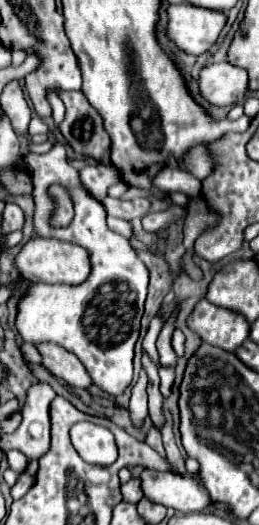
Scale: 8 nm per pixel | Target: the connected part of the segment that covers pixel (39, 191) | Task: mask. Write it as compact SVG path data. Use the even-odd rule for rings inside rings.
M56 143L48 153L36 155L28 153L26 163L30 169L30 175L34 175L34 203L36 203L36 215L34 215L34 225L36 231L42 231L44 237L52 239L68 239L70 243L82 245L90 251L90 263L92 263L92 273L86 283L80 283L78 287L66 287L66 285L48 285L48 283L36 283L30 285L24 299L18 303L18 317L16 317L16 327L26 343L38 345L38 343L56 343L68 351L74 351L78 359L88 367L90 377L94 379L94 385L100 387L106 393L112 393L118 397L132 381L132 359L134 359L134 343L138 339L140 331L140 319L144 313L144 299L146 299L146 289L148 289L148 271L146 265L136 257L128 237L114 233L106 225L106 211L102 203L94 203L86 191L78 191L78 171L68 163L66 159L66 149L64 145ZM52 183L62 183L68 187L74 187L74 209L76 217L68 227L52 227L50 225L50 215L56 209L54 197L48 193L48 187Z

